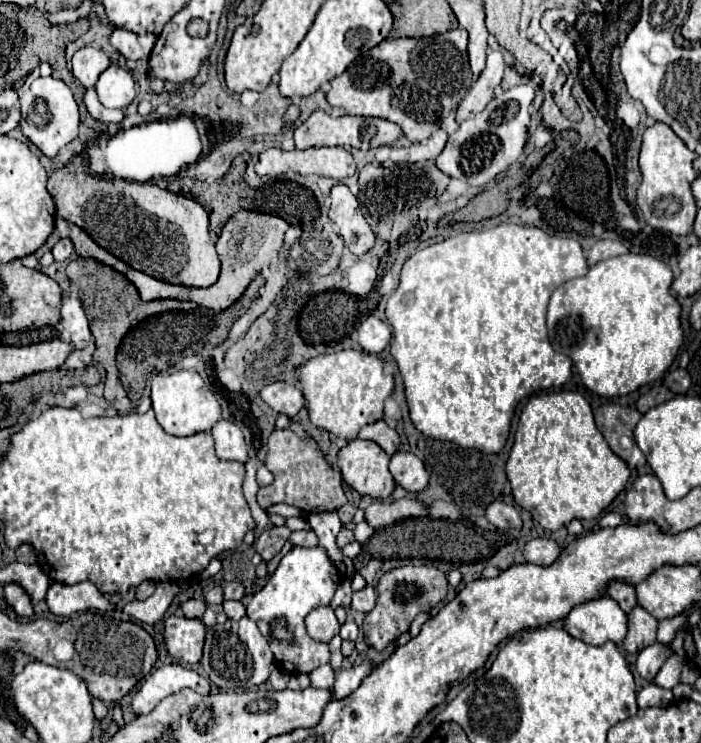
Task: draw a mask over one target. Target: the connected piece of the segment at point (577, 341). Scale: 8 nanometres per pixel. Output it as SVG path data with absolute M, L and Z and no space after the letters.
M627 253L595 263L589 267L587 275L571 279L553 291L547 309L551 347L557 353L567 355L577 367L583 385L601 397L627 395L641 385L657 381L669 369L683 343L679 323L681 307L671 295L671 281L671 269L651 255Z

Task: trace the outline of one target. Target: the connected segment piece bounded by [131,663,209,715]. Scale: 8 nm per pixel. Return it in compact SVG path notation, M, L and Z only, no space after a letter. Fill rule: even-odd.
M179 663L157 667L145 681L145 685L133 697L135 715L147 715L167 695L179 693L181 689L193 689L201 695L209 693L209 681L193 669L185 669Z

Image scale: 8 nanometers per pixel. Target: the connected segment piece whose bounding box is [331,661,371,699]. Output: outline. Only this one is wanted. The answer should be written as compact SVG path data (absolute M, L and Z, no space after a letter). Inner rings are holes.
M369 661L357 665L357 667L351 667L351 669L341 669L335 675L335 683L333 683L333 689L331 689L333 699L345 699L347 695L351 695L359 687L361 679L369 673L371 673L371 663Z

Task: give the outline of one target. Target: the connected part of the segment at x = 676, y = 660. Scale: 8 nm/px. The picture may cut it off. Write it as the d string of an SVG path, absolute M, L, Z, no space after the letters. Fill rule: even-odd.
M677 653L667 659L667 663L661 667L659 675L653 679L655 685L663 687L663 689L673 689L675 685L679 685L679 673L681 673L681 667L685 665L685 659L679 657Z

